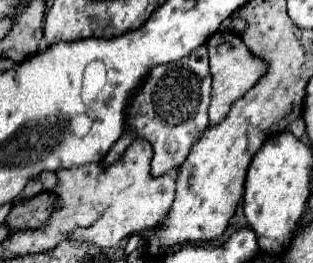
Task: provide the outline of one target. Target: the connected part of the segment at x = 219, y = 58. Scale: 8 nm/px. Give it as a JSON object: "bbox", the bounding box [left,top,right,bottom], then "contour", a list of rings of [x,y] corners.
{"bbox":[208,32,266,124],"contour":[[[216,32],[208,40],[208,52],[210,52],[210,74],[212,74],[212,92],[210,92],[210,124],[218,124],[226,118],[226,112],[230,110],[230,104],[242,96],[242,92],[248,92],[256,82],[258,76],[264,74],[266,66],[254,58],[246,44],[242,44],[242,38],[232,32]]]}

